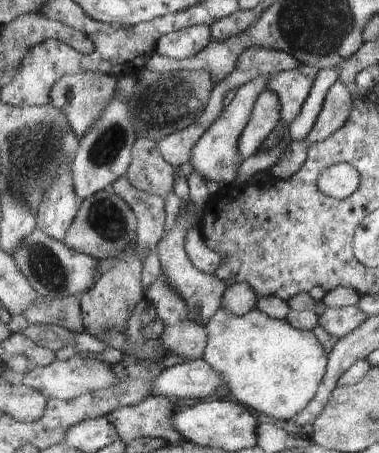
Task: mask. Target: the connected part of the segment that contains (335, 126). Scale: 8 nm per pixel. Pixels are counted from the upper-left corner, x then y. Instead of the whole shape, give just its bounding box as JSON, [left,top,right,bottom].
[306,81,355,146]

